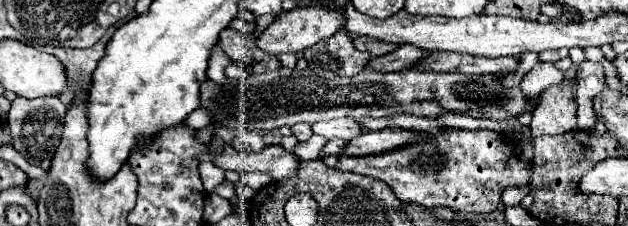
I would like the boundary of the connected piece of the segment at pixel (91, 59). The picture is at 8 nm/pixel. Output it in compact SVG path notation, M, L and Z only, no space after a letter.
M114 27L106 31L106 35L90 49L68 49L68 47L52 47L50 53L54 53L60 63L64 65L66 73L68 73L68 81L72 83L72 79L80 79L80 83L90 83L90 75L96 69L96 63L104 57L104 47L108 43L108 39L112 37Z

